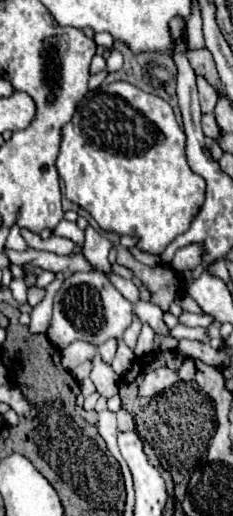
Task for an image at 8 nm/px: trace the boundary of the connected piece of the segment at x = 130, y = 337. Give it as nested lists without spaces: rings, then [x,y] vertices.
[[[134,316],[134,322],[132,322],[132,326],[126,330],[126,334],[124,334],[124,342],[126,342],[126,346],[128,348],[136,348],[136,340],[138,340],[138,334],[140,334],[140,328],[142,328],[142,324],[140,324],[140,320]]]

